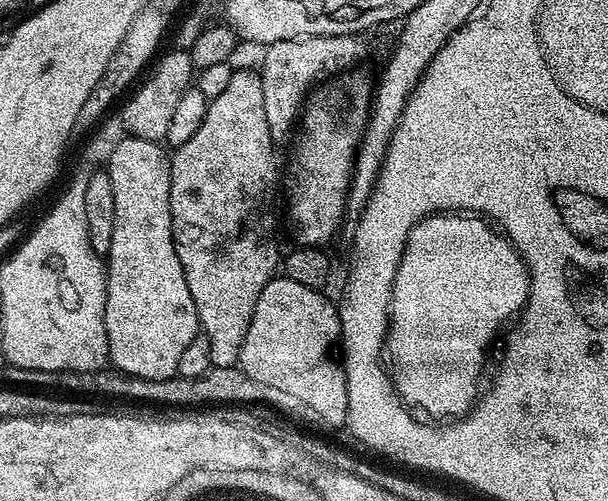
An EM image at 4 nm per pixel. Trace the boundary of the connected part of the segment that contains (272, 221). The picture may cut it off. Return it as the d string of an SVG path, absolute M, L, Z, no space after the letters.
M238 67L231 74L231 83L219 94L219 98L210 100L207 115L204 116L199 131L183 146L172 149L169 165L171 166L171 226L175 250L187 278L187 290L191 290L191 302L195 302L197 322L200 331L211 345L211 362L214 368L232 368L240 361L243 350L243 338L247 338L247 326L251 326L251 314L255 314L255 302L263 294L263 286L279 272L279 252L277 256L277 216L273 213L273 199L277 196L277 156L267 126L267 113L263 110L263 82L260 71Z

